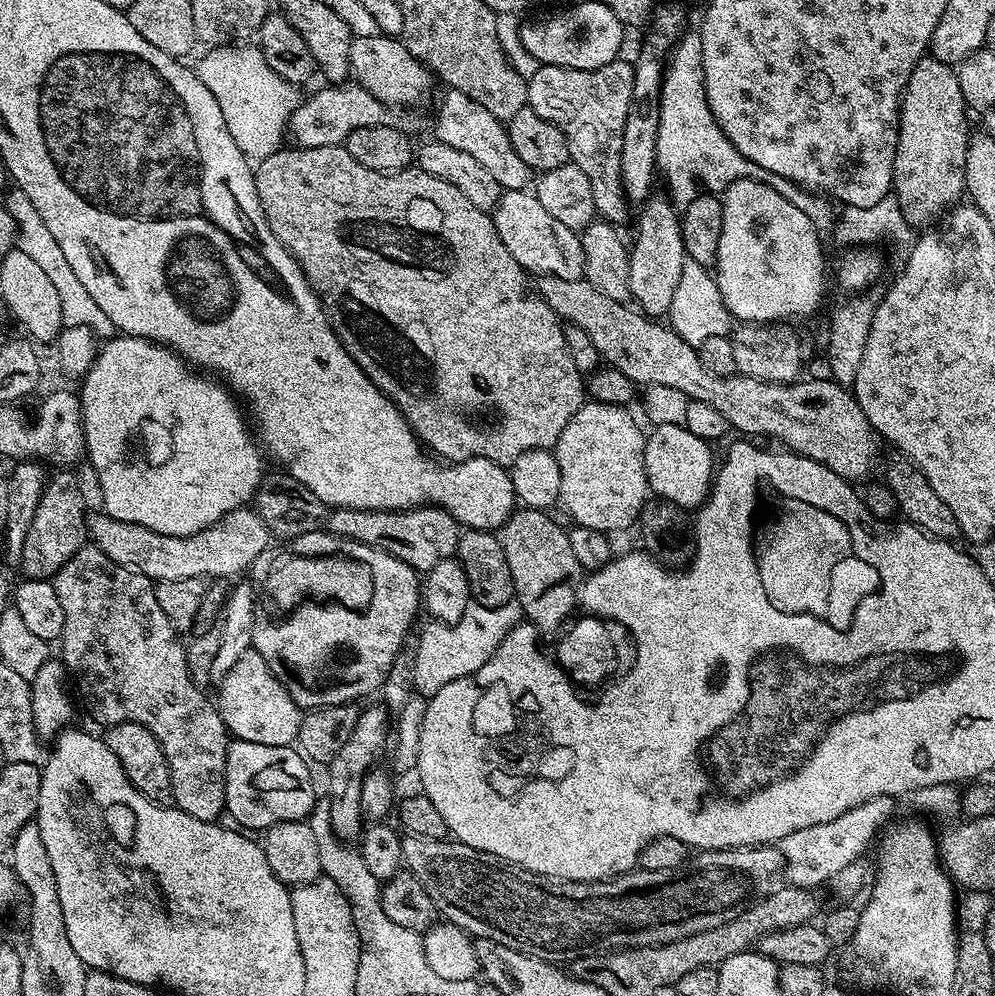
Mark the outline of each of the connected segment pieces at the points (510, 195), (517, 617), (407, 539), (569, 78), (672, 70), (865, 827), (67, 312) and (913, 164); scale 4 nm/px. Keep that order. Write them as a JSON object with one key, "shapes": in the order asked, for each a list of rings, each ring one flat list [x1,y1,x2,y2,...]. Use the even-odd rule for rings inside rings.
{"shapes":[[[509,188,500,195,494,211,491,213,494,226,498,230,498,238,510,254,514,254,514,262,518,262,525,273,544,272,545,277,557,276,563,280,578,280,584,276,584,251,577,229,570,226,562,226,555,218,538,202,535,191,528,188]],[[478,603,466,606,466,614,458,618,456,624,428,622,420,641,414,644,414,678,413,686,419,695,430,698,442,686,454,682,458,678,466,678,474,674,496,653,496,648,521,623,522,613,519,603,487,608]],[[424,505,404,512,366,512,357,508,337,508,329,515,327,531,359,544,383,548,386,554,406,562,418,574,427,574,438,562,451,559,460,541,461,527,444,508]],[[617,58,594,70,541,65,527,79,527,107,533,108,535,112,542,114,542,118,554,122,554,126,562,130,568,143,571,163,577,164,582,174,590,178,597,217,613,226,626,223,628,208,630,209,620,169,622,138,618,130,626,126,626,114,630,110,633,96,634,72,635,65,631,61],[592,128,600,128,593,144]],[[696,30,685,31,675,41,666,60,660,95,656,166,662,180,664,176,668,183,667,195,680,210,702,194,720,194,736,180,750,180,761,175,754,162,738,154,710,110,704,89,702,42]],[[875,796,850,810,838,814,834,822,822,822,818,826,806,826,806,830,794,830,786,841,787,883,793,888,816,890,819,884,835,881,836,877,857,863,868,843,877,835,876,827,896,808,897,801,891,796]],[[13,187,11,191,6,207,16,223,18,247,25,251,27,257,31,257,35,264,39,265,39,269,43,269,43,272,50,278,55,292,58,293,59,305,62,306,63,323,67,326,86,326,98,338,115,337,118,332,117,328,110,322,110,318,106,318,102,306,98,306,98,302,90,298,90,290,82,286,78,274,74,274,73,268,70,267,70,262,66,262,66,254,62,254,62,246,58,246,54,234,46,230,46,222,42,222,42,217,38,215,34,202,30,202,29,196,20,188]],[[926,54,914,66,904,95,900,97,900,129,894,154,892,192,909,225,928,224,935,216,943,217,965,195,969,113,956,74,953,65,938,62]]]}

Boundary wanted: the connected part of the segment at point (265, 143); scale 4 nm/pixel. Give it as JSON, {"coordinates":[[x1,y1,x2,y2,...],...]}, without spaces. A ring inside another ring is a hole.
{"coordinates":[[248,46,209,47,194,71,202,86,218,98,222,118,226,118,226,130,230,130,230,138,238,142,238,150,242,150,249,161,259,162,280,151,292,111,302,103,302,95,297,85,286,82,270,68,259,47,244,47]]}

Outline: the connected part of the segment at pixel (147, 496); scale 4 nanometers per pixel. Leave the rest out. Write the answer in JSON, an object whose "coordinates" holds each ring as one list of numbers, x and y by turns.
{"coordinates":[[123,334,109,339,105,344,108,345,105,348,103,345,97,351,96,363,82,377,82,383,79,385,81,388,78,388,80,409,84,419,86,460,87,463,92,463,93,470,97,472,96,480,100,483,100,496,104,499,103,515,118,522,148,527,152,531,157,531,158,534,188,537,213,524,219,524,223,521,224,516,235,508,245,507,255,497,256,490,262,481,262,473,260,474,262,452,257,441,250,435,245,413,242,411,237,397,225,391,219,383,211,384,207,380,207,378,209,379,207,375,204,375,205,377,195,376,192,373,195,371,187,363,182,362,181,357,177,356,172,349,164,347,163,344,155,344,153,340,143,340,140,336,125,336]]}

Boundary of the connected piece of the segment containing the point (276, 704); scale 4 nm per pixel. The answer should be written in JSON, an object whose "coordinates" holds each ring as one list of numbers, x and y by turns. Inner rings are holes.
{"coordinates":[[250,647,223,678,218,681,220,700,218,711,222,722,229,733,237,740,258,742,262,746,282,746,283,748,295,745,300,734,302,709,290,698,282,683,266,666,262,654]]}

